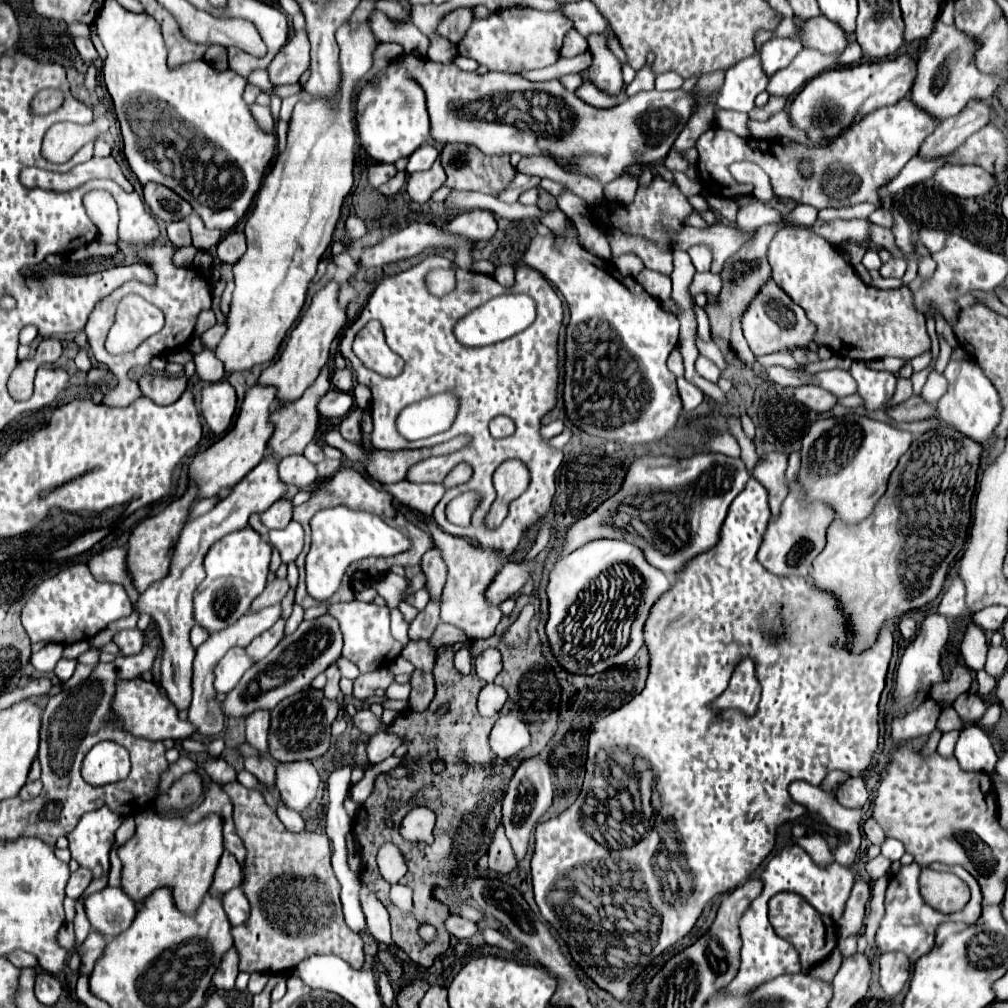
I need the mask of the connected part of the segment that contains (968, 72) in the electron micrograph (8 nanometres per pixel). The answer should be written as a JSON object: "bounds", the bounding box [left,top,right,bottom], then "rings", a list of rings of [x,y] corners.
{"bounds":[911,21,1001,121],"rings":[[[941,21],[935,23],[935,29],[927,37],[927,49],[919,57],[919,73],[911,93],[911,101],[915,101],[915,105],[935,121],[943,121],[959,113],[971,99],[989,99],[1001,85],[1001,81],[999,77],[979,73],[973,63],[973,53],[975,41],[971,41],[965,33],[959,33],[953,25],[943,25]]]}

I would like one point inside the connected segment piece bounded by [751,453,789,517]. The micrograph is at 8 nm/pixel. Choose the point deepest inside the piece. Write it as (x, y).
(771, 471)

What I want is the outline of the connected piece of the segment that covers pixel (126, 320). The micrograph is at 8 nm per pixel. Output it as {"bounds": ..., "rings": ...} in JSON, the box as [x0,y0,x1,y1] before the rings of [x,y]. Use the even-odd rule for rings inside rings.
{"bounds":[105,295,164,354],"rings":[[[127,295],[117,305],[115,323],[108,332],[105,347],[111,354],[133,351],[143,339],[160,331],[164,323],[164,314],[155,305],[139,295]]]}

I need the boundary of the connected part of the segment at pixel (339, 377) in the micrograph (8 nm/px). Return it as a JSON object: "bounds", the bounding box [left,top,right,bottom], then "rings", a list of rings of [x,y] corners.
{"bounds":[331,369,353,391],"rings":[[[333,369],[331,371],[331,383],[341,389],[341,391],[351,391],[353,389],[353,373],[345,369]]]}

